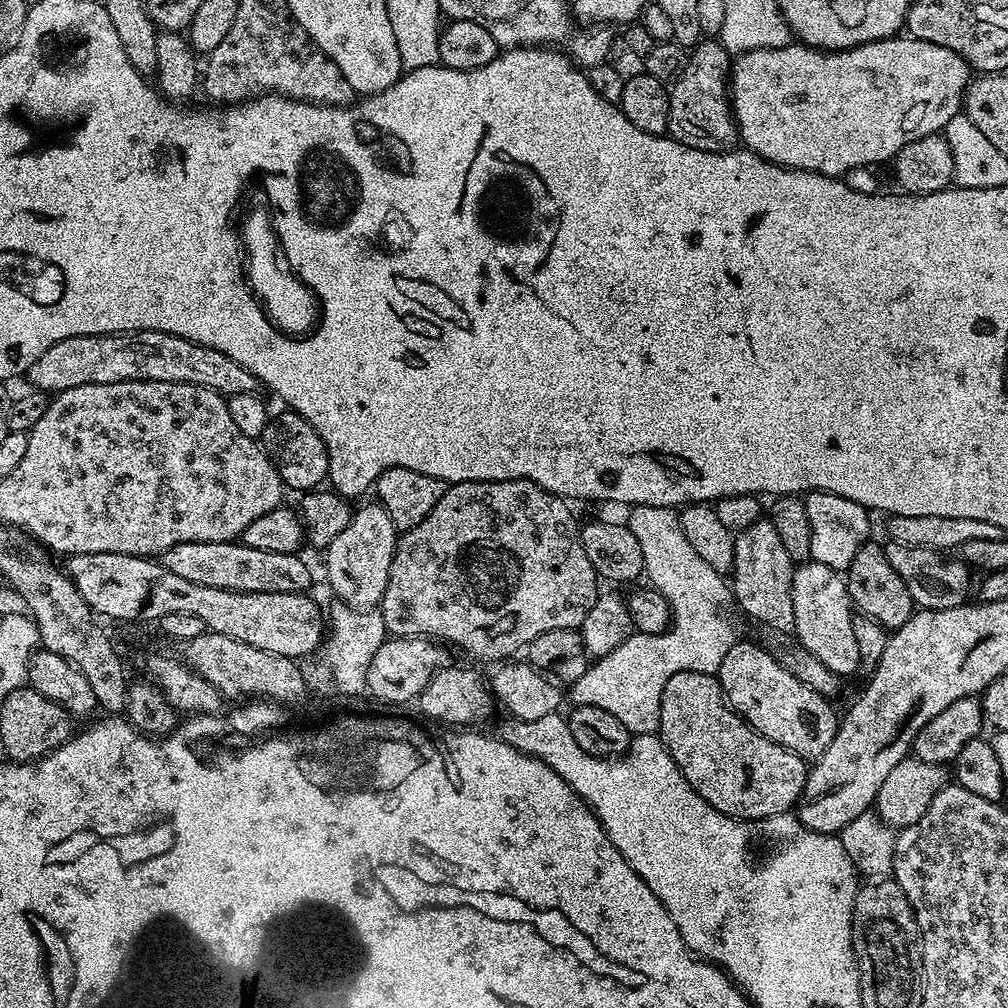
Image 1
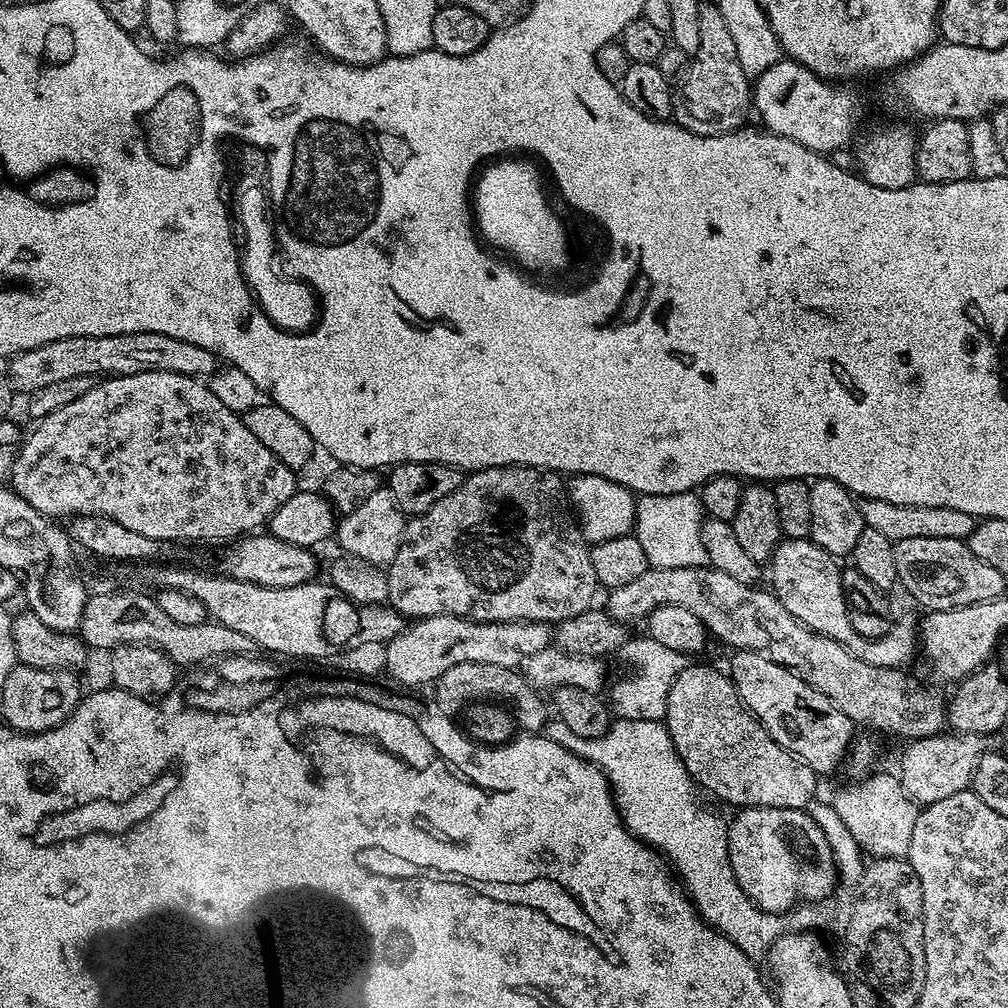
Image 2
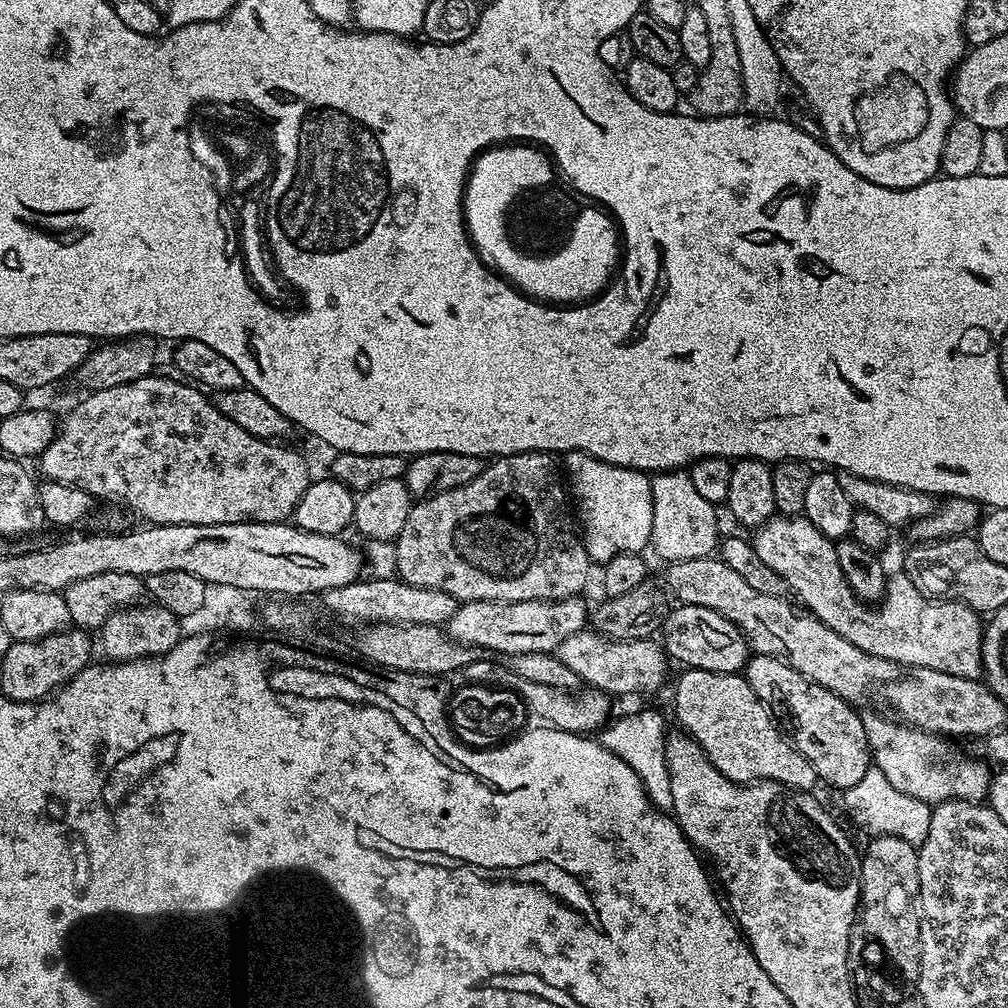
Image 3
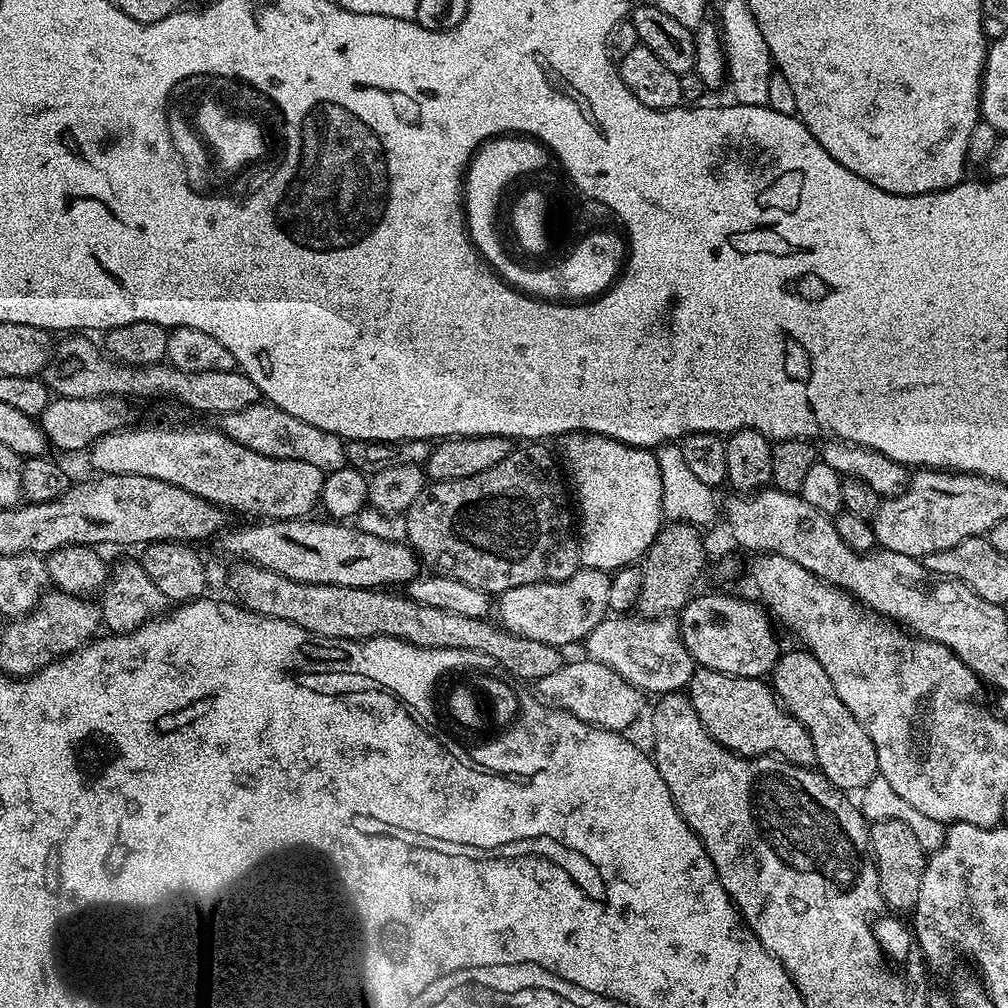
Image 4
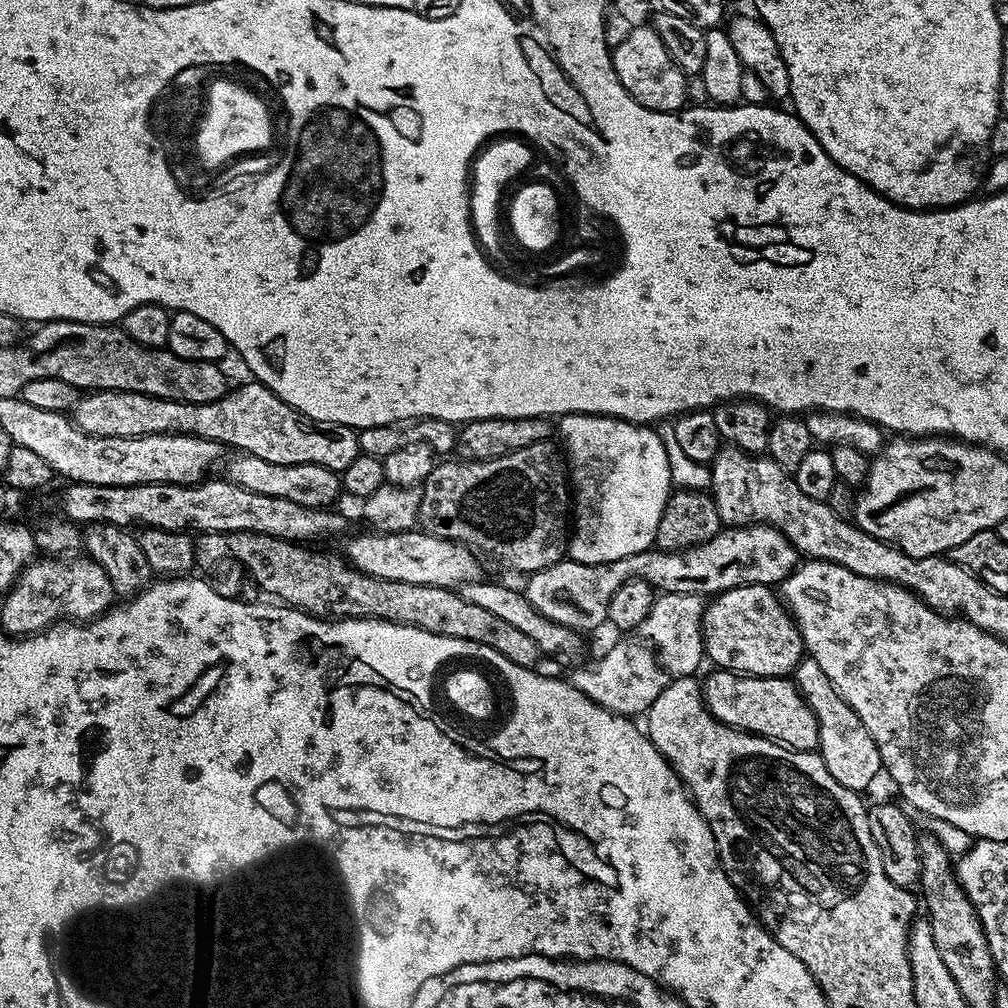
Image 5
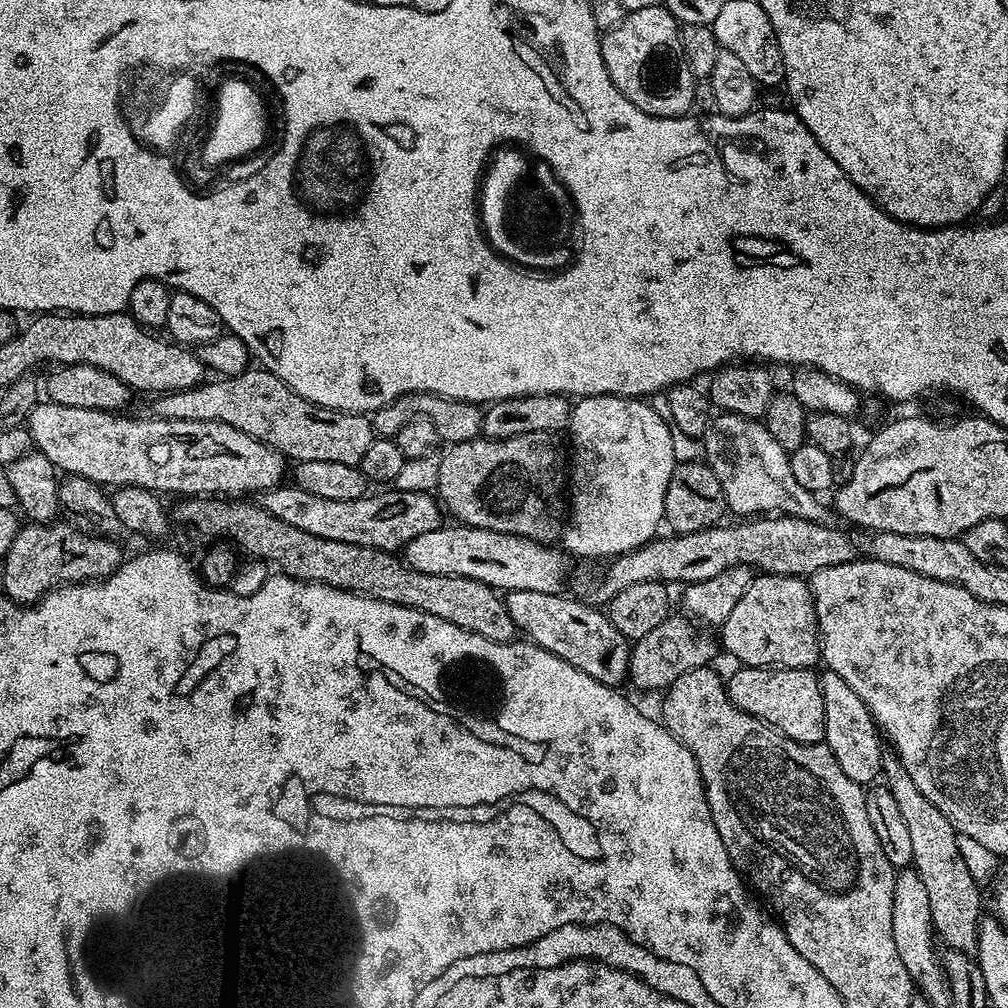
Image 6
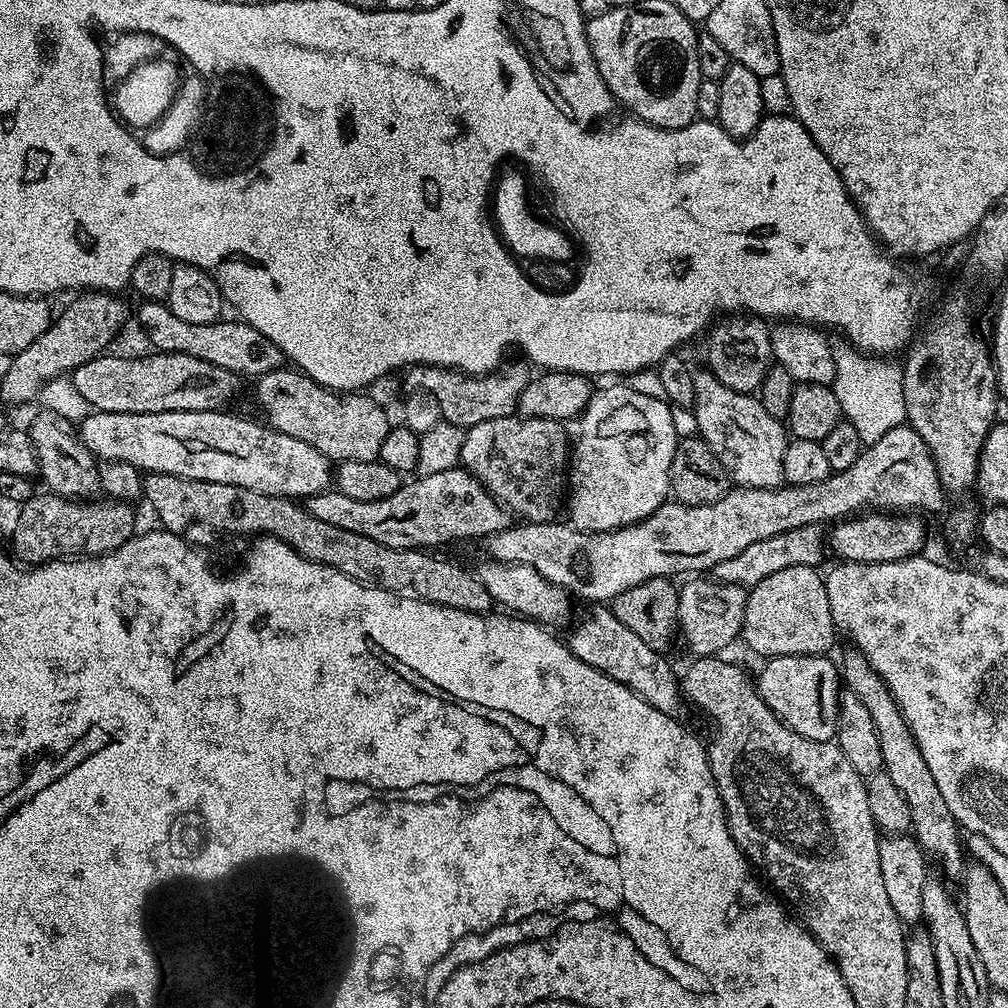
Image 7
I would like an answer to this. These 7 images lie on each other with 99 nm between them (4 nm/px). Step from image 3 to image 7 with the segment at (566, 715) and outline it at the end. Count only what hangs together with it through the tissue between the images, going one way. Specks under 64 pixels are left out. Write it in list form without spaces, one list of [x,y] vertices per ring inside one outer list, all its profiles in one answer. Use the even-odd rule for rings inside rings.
[[[688,578],[683,585],[679,585],[680,601],[678,602],[678,632],[684,636],[684,644],[693,653],[693,657],[715,656],[723,653],[723,648],[731,646],[743,633],[744,619],[746,618],[746,602],[748,601],[749,589],[738,584],[722,584],[715,578]]]

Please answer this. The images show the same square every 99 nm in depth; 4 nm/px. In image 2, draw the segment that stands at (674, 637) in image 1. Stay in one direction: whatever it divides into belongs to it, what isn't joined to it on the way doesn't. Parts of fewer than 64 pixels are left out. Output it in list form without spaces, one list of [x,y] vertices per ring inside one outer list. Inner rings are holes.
[[[695,491],[682,494],[646,494],[636,496],[634,534],[646,550],[653,568],[703,568],[708,564],[706,546],[702,546],[702,526],[706,519],[700,497]],[[649,636],[627,639],[618,654],[636,674],[633,677],[624,677],[613,686],[612,700],[610,699],[611,711],[619,719],[624,720],[663,720],[670,687],[673,686],[674,679],[681,673],[681,670],[687,667],[687,657],[683,653],[667,649],[666,646],[654,641]]]

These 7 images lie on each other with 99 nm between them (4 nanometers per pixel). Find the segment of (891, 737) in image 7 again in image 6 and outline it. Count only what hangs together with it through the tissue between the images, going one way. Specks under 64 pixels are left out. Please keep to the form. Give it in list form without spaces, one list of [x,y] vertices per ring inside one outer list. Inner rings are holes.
[[[885,751],[880,770],[883,783],[890,794],[894,794],[894,802],[898,802],[898,810],[908,827],[910,843],[914,849],[911,867],[915,868],[918,878],[922,878],[922,883],[926,886],[935,935],[939,939],[941,936],[953,952],[975,953],[982,919],[981,885],[972,877],[970,870],[966,870],[966,862],[962,862],[956,828],[948,821],[946,814],[942,814],[942,810],[938,810],[938,806],[934,806],[934,802],[930,802],[930,798],[926,798],[926,794],[922,794],[918,786],[914,786],[914,778],[906,774],[895,751]]]

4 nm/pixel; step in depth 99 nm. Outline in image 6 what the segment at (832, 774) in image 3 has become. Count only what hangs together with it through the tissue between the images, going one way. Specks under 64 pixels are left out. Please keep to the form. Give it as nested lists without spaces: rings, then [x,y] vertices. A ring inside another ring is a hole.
[[[824,670],[819,677],[824,707],[823,743],[827,744],[834,758],[838,758],[838,766],[842,766],[846,778],[862,786],[871,785],[875,781],[872,779],[881,775],[880,763],[886,751],[876,719],[870,714],[866,702],[862,702],[862,698],[858,698],[858,694],[854,694],[854,690],[850,690],[850,686],[838,678],[838,674]]]

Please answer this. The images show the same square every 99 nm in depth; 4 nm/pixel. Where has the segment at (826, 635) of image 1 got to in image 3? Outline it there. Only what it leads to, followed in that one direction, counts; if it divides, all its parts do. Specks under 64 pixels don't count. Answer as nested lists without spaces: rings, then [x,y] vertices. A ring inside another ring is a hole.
[[[777,514],[763,526],[755,529],[750,539],[758,558],[762,558],[762,562],[766,562],[766,566],[770,566],[774,574],[782,577],[787,591],[789,593],[792,591],[801,600],[799,603],[826,626],[830,626],[830,630],[842,634],[846,642],[854,642],[858,650],[866,650],[866,654],[886,658],[890,662],[907,664],[910,668],[942,670],[942,674],[954,674],[958,678],[981,679],[984,666],[984,659],[980,653],[984,641],[982,616],[963,600],[927,596],[917,590],[908,576],[892,574],[887,577],[887,588],[883,599],[875,606],[869,606],[857,597],[851,586],[847,584],[846,575],[838,564],[835,543],[826,538],[826,534],[822,534],[822,530],[818,530],[814,522],[807,520],[802,514],[795,516]]]

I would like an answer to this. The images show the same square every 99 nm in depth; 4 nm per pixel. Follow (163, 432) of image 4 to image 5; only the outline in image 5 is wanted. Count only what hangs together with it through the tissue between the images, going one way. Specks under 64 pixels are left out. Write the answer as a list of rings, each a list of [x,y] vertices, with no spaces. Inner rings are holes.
[[[232,454],[225,466],[223,475],[230,483],[246,490],[254,490],[254,494],[270,494],[270,498],[286,498],[289,502],[298,502],[298,506],[331,509],[332,504],[342,496],[342,480],[337,473],[326,466],[313,464],[295,464],[282,466],[274,462],[266,462],[257,456]]]

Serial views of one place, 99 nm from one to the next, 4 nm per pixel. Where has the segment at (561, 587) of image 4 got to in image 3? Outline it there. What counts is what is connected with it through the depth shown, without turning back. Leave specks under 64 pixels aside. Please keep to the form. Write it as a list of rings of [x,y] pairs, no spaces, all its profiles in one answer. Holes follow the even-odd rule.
[[[571,596],[565,600],[527,600],[501,604],[498,600],[466,600],[457,607],[447,622],[446,631],[452,639],[469,648],[482,648],[485,653],[501,652],[504,658],[531,652],[555,653],[559,645],[570,635],[582,631],[590,620],[589,605],[583,604],[580,596]]]

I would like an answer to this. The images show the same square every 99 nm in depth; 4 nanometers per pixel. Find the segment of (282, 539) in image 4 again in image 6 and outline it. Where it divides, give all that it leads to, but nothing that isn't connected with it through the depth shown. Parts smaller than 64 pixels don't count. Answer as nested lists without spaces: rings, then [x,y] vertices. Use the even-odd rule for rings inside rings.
[[[459,522],[451,526],[453,528],[441,526],[430,530],[430,534],[418,534],[418,538],[405,544],[402,549],[404,563],[422,574],[474,578],[505,593],[514,590],[560,592],[563,589],[568,564],[564,561],[565,553],[559,547],[540,544],[537,540],[514,534],[502,534],[498,530],[472,528]]]

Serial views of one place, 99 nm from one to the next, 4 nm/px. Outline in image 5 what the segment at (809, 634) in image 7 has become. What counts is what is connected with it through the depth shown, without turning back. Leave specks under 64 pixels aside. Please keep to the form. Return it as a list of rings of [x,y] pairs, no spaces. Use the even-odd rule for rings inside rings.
[[[743,584],[719,593],[704,609],[704,654],[713,660],[717,669],[739,672],[741,676],[788,676],[795,673],[801,660],[805,659],[804,643],[800,631],[783,599],[776,596],[766,584]]]

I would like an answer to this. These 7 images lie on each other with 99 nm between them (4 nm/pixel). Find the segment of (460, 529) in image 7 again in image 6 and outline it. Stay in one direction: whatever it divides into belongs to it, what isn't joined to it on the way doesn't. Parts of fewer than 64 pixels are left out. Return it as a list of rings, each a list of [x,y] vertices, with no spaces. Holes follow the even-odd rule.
[[[284,482],[278,488],[259,493],[258,503],[274,514],[274,518],[290,522],[290,526],[298,526],[298,530],[306,530],[306,534],[318,534],[322,538],[334,538],[334,542],[350,542],[354,546],[377,548],[393,554],[418,538],[418,534],[430,534],[430,530],[441,527],[442,505],[432,492],[377,492],[380,492],[377,496],[369,494],[360,500],[334,502]]]

